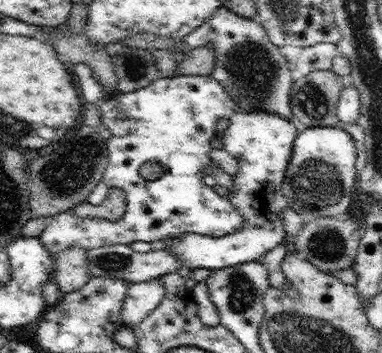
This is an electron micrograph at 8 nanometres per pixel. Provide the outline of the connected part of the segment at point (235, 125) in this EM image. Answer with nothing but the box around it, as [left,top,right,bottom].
[157,110,300,270]

